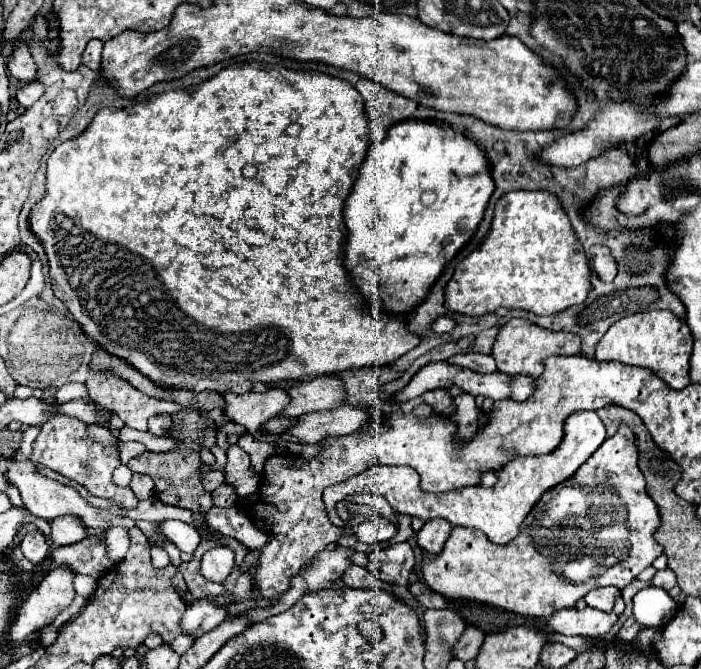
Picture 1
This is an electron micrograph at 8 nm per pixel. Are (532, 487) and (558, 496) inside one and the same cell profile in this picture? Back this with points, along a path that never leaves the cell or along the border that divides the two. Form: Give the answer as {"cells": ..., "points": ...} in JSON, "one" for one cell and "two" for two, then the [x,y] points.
{"cells":"two","points":[[514,539],[517,538],[521,523],[527,518],[529,511],[532,511],[532,508],[536,506],[537,501],[544,496],[545,491],[562,483]]}

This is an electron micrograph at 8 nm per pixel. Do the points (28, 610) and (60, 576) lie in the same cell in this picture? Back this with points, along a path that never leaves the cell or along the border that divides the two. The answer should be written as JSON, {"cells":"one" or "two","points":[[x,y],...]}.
{"cells":"one","points":[[49,598]]}

